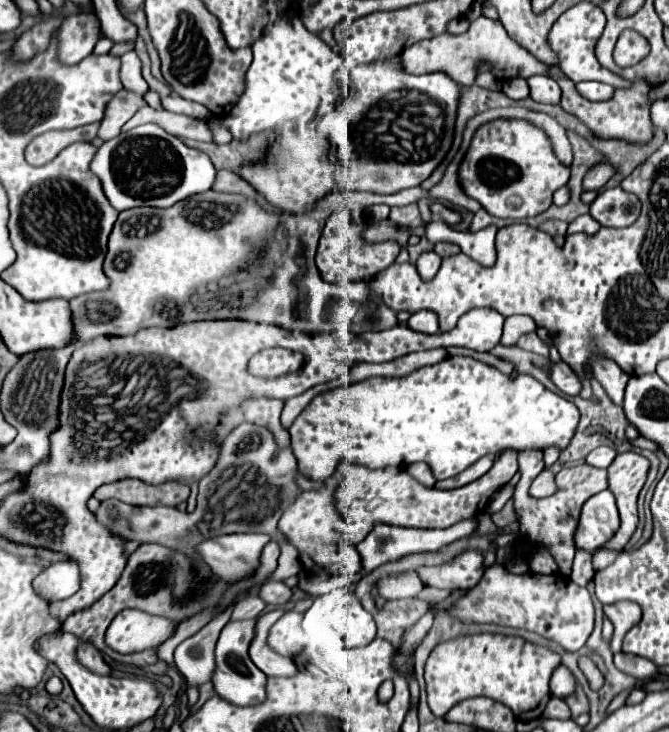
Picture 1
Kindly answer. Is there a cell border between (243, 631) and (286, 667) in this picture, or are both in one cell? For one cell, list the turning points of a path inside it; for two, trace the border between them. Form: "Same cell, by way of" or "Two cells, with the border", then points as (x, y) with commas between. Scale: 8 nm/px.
Two cells, with the border (256, 619), (254, 638), (248, 653), (254, 665), (264, 673)

